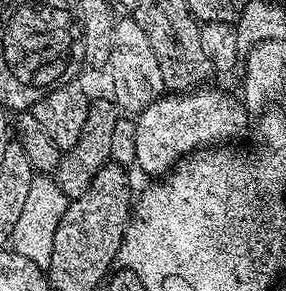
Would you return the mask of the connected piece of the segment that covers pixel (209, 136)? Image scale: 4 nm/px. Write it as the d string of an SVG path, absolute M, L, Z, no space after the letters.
M197 87L191 91L172 91L160 97L150 107L146 107L135 118L134 147L136 148L136 165L144 173L160 173L164 175L181 157L203 150L213 143L224 143L227 137L243 131L248 125L249 110L239 96L231 97L220 89Z

